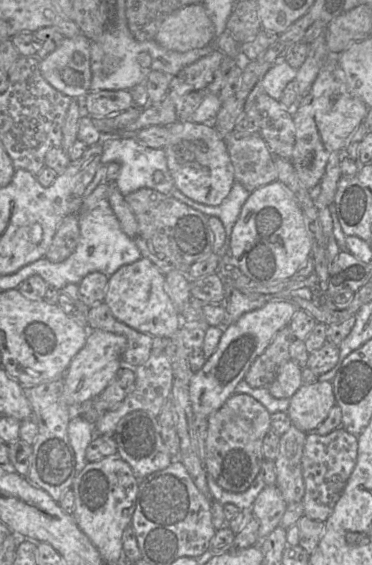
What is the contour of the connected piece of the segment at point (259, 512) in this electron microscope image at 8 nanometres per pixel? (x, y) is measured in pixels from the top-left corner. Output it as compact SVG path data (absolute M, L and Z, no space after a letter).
M266 485L258 494L252 507L252 512L259 523L257 545L281 525L286 508L287 503L276 485Z

